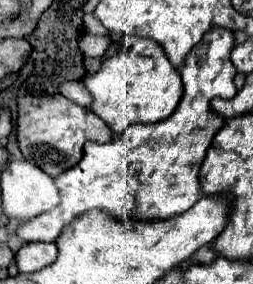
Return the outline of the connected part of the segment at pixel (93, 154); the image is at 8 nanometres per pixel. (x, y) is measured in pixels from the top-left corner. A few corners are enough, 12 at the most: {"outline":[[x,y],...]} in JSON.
{"outline":[[231,30],[181,68],[183,98],[55,178],[59,206],[19,226],[55,242],[93,208],[167,220],[203,196],[199,168],[233,98]]}

